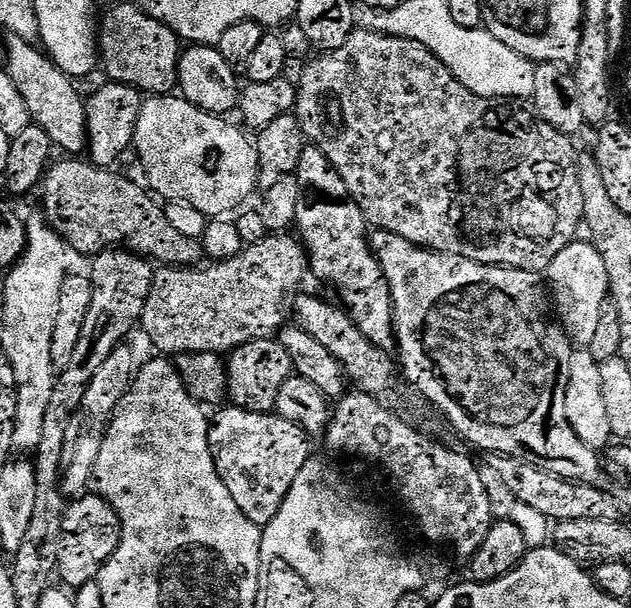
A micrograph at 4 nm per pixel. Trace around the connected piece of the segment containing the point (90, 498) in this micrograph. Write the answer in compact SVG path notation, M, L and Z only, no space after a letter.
M87 493L75 497L66 504L61 529L55 569L58 578L63 578L72 589L83 589L94 584L99 578L99 570L107 564L107 559L119 547L119 514L97 493Z

